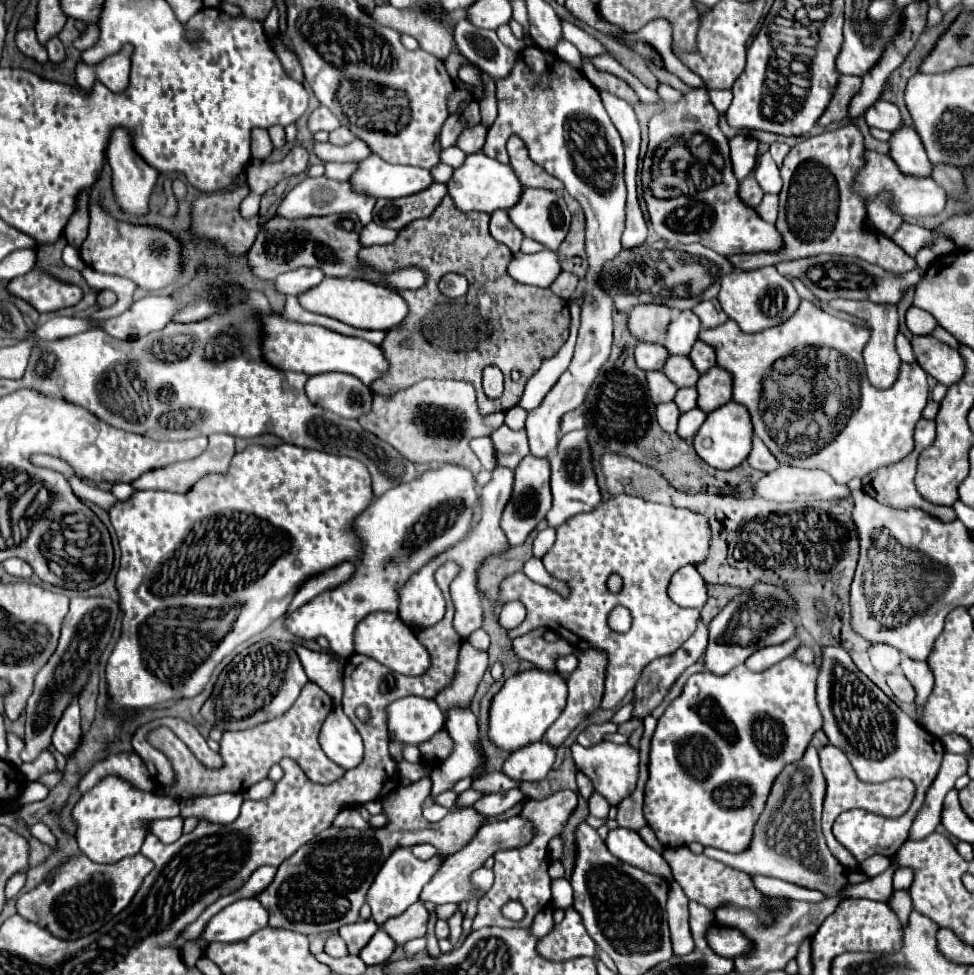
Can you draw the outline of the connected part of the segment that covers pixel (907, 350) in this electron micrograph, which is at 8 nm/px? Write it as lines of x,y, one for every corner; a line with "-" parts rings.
901,332
897,334
895,346
897,346
897,352
899,352
899,356
901,356
903,362
915,362
915,360
913,360
913,354
911,354
911,344
909,344
909,340
905,338
905,334
901,334

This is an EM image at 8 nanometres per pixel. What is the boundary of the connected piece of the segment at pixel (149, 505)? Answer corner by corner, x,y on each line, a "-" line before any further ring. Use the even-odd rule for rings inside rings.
281,444
275,448
265,446
247,446
243,452
237,452
231,460
231,466
225,474
207,474
201,480
193,484
193,488
185,494
175,492
135,492
127,500
119,500
111,506
111,524
119,536
121,546
121,568
117,572
115,588
119,592
119,608
123,612
123,626
121,636
109,656
107,662
107,684
109,684
109,696
113,708
147,708
155,706
173,698
193,698
197,696
205,684
209,682
215,666
231,654
239,644
247,642
255,634
269,628
277,618
287,614
287,608
293,600
293,594
299,590
299,586
313,574
331,568
343,560
355,562
359,556
359,538
351,532
351,522
355,516
359,516
371,502
371,478
367,472
367,466
355,458
349,456
335,456
327,452
317,450
305,450
291,444
-
173,608
191,608
191,612
165,612

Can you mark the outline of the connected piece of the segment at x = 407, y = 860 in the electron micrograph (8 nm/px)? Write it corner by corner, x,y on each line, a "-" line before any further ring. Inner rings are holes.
399,846
391,852
391,856
385,860
385,864
381,866
379,874
375,876
369,892
367,892
367,902
371,906
371,916
375,918
377,924
383,924
383,920
391,918
391,916
399,916
403,910
407,910
413,902
417,902
419,892
423,890
423,886
435,876
435,872
441,868
443,858
433,858
433,860
419,860
411,854
411,848

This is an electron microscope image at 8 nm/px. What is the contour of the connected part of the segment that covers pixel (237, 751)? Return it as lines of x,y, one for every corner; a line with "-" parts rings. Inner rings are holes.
313,682
305,684
297,702
283,716
263,722
251,730
225,732
223,740
221,740
221,750
219,750
219,754
223,758
223,766
213,768
213,770
203,766
167,726
159,726
147,734
147,740
169,758
173,772
175,772
175,778
173,778
175,784
169,784
169,786
157,784
153,794
167,796
177,802
185,802
187,798
195,798
195,796
215,796
217,794
217,792
209,792
209,790
245,792
255,782
266,778
269,768
273,764
281,762
283,758
293,758
303,768
307,778
311,778
315,782
325,782
325,784
335,782
339,776
343,776
345,770
339,768
337,764
331,764
331,760
327,760
327,756
323,756
321,746
317,742
321,724
323,724
325,716
331,712
331,708
333,708
333,702
327,696
327,692
323,692

